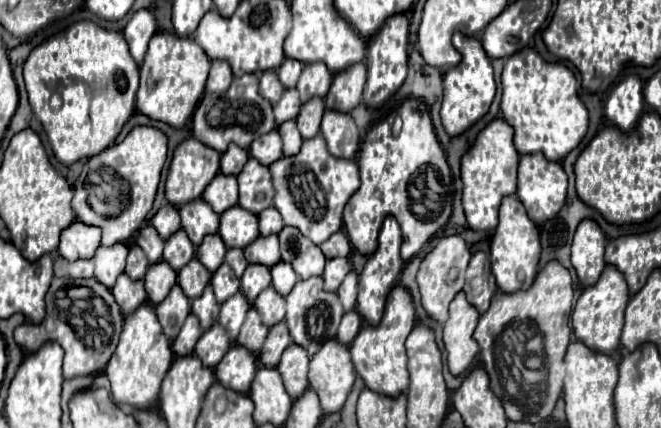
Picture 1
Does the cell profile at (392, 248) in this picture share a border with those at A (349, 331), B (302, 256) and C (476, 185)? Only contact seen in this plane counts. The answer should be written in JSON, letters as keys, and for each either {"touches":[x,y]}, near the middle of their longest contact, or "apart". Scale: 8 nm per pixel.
{"A":{"touches":[360,316]},"B":"apart","C":"apart"}

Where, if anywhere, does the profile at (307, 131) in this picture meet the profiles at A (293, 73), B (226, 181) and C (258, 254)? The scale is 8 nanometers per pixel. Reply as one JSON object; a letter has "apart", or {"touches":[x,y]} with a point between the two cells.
{"A":"apart","B":"apart","C":"apart"}

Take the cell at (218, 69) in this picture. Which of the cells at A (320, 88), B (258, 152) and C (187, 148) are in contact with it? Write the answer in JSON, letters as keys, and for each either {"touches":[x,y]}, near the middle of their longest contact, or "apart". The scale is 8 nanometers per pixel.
{"A":"apart","B":"apart","C":"apart"}

